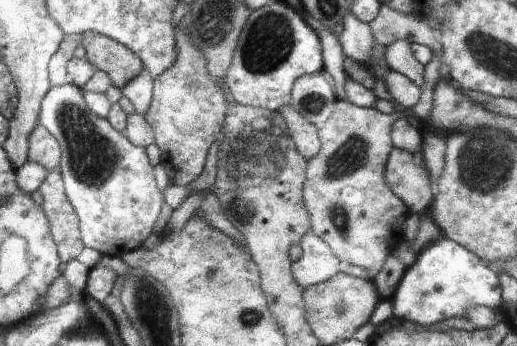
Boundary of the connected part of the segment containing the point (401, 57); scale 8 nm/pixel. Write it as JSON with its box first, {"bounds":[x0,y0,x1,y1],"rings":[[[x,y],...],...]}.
{"bounds":[385,40,424,88],"rings":[[[396,40],[385,49],[385,59],[390,69],[416,81],[419,88],[424,87],[424,66],[414,57],[406,40]]]}

